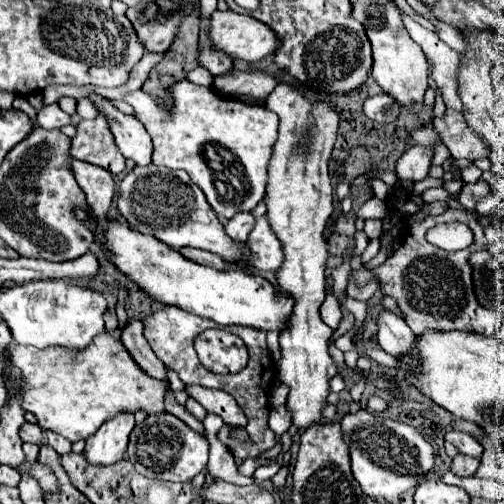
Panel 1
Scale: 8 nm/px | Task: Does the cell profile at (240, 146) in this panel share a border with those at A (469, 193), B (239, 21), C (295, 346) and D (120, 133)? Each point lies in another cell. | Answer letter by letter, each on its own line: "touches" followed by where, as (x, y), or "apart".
A: apart
B: apart
C: touches (272, 148)
D: touches (147, 134)

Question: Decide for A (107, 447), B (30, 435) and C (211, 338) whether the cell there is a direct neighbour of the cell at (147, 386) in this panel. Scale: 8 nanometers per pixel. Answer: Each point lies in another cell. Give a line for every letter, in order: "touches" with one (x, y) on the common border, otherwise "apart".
A: touches (107, 419)
B: touches (39, 427)
C: apart

